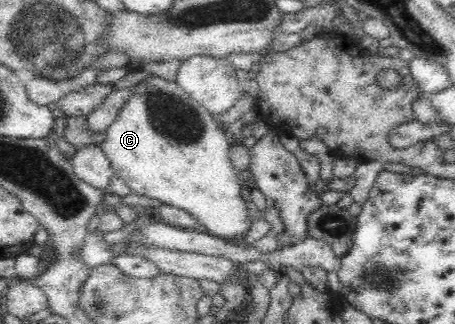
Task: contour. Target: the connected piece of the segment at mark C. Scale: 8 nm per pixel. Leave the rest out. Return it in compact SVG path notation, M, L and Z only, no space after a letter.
M147 74L145 79L128 87L127 90L129 90L129 99L121 105L121 109L117 111L115 121L105 129L105 137L103 137L98 144L102 153L107 157L111 168L113 168L113 173L123 179L133 193L146 195L151 199L159 199L159 201L163 201L163 203L188 211L201 225L204 225L205 229L208 229L211 235L240 243L243 235L245 235L245 233L249 231L249 227L251 227L251 217L249 216L247 205L245 205L241 198L240 187L235 180L235 172L237 171L233 170L229 159L231 140L228 132L218 123L216 116L203 108L202 105L199 105L197 101L193 100L175 81L167 81L159 76Z

